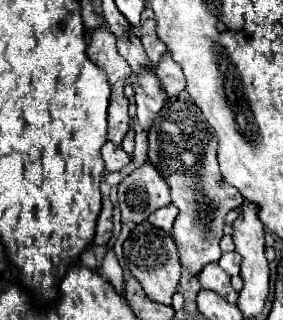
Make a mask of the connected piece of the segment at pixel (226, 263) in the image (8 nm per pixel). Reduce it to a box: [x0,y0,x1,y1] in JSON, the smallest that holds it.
[220,252,242,276]

